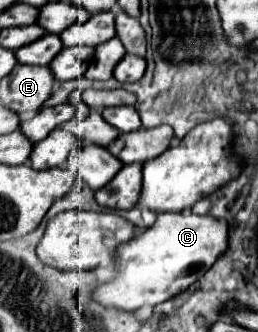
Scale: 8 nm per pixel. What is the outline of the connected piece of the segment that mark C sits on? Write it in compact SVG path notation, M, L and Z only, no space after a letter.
M164 212L158 214L152 228L140 232L130 242L118 246L118 276L100 284L92 298L104 306L116 306L124 310L138 310L142 306L156 306L160 302L170 300L178 292L184 292L190 284L194 284L228 248L228 222L214 216L198 216L192 212Z

